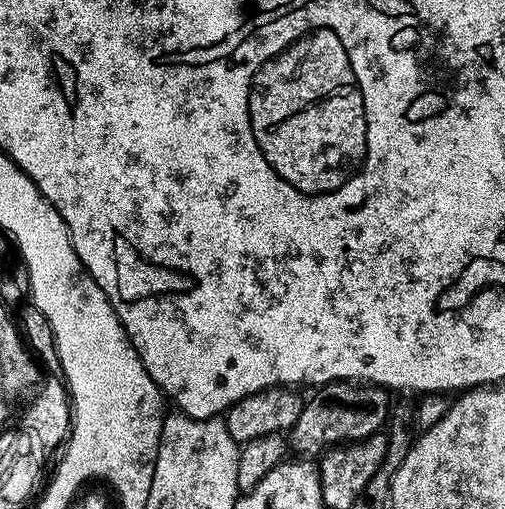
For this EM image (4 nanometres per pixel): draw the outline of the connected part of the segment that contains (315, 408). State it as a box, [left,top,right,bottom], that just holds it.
[287,381,391,457]

